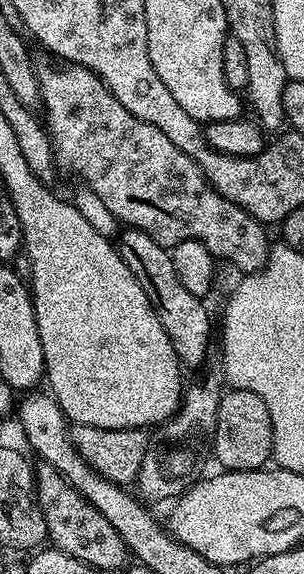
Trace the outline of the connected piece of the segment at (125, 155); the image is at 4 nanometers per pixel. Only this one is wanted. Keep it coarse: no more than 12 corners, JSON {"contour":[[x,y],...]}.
{"contour":[[88,68],[37,73],[61,169],[243,275],[267,227]]}

